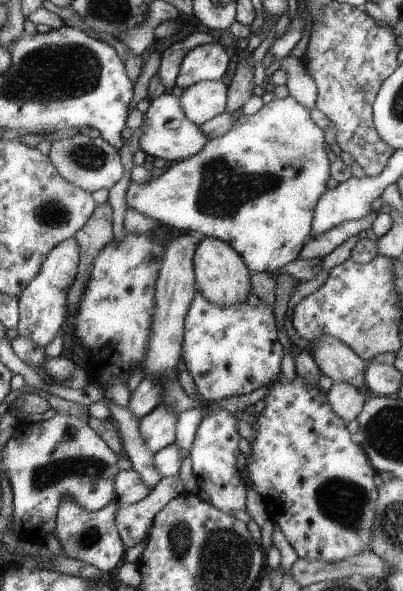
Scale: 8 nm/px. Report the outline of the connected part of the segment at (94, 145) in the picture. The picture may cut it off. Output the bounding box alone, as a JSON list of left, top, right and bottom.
[47,134,123,193]

